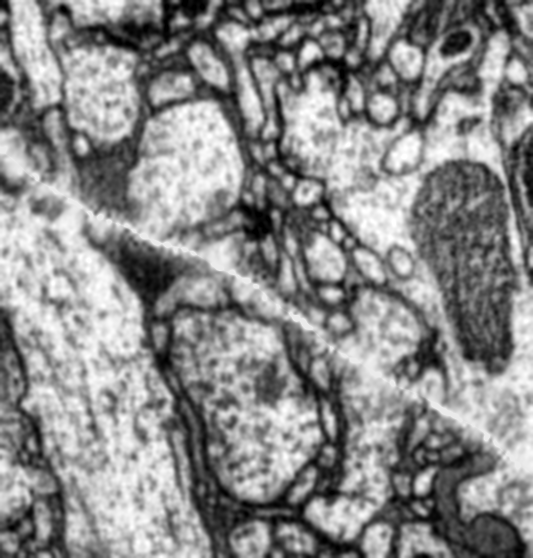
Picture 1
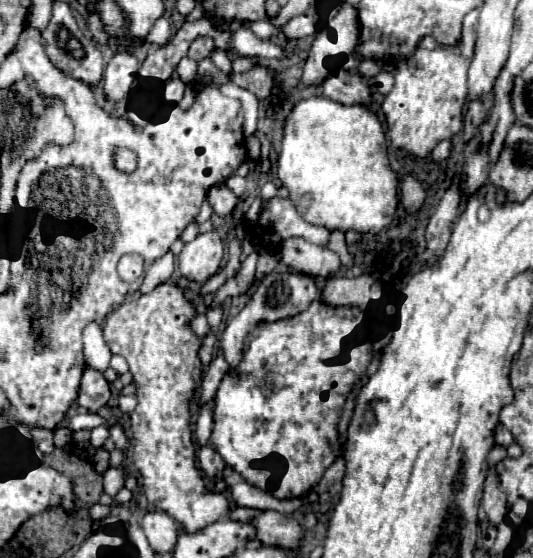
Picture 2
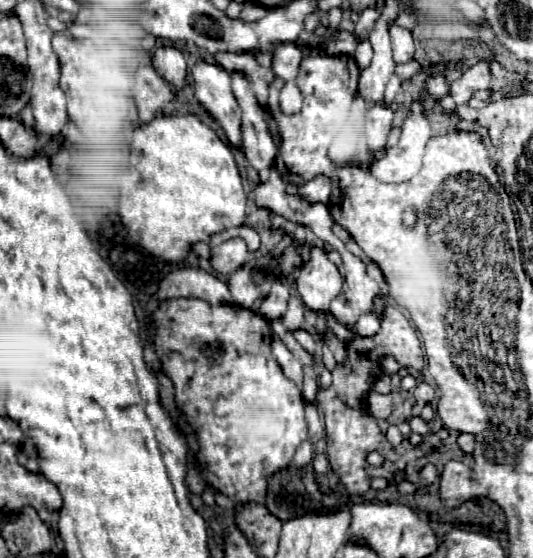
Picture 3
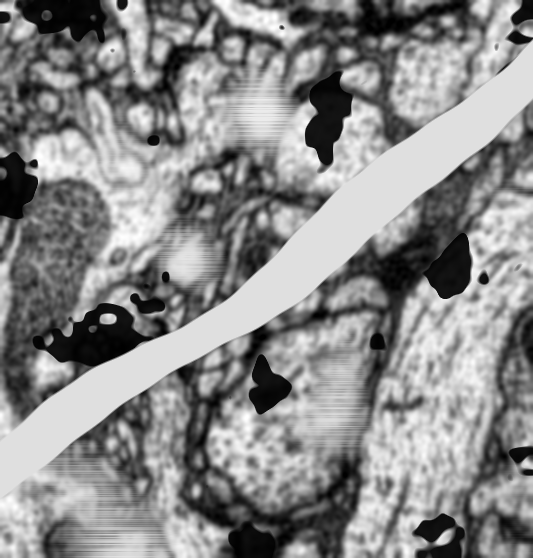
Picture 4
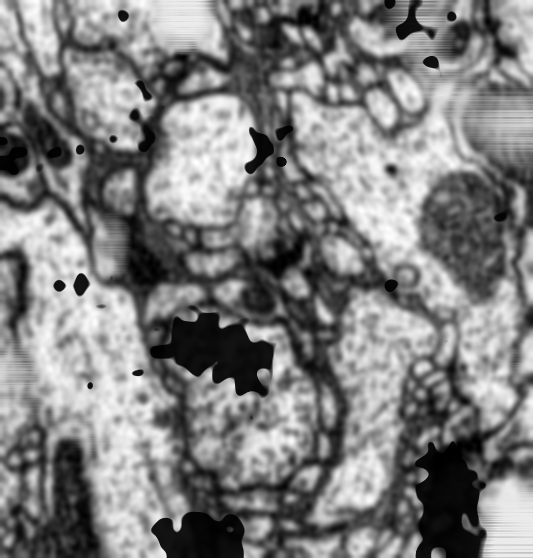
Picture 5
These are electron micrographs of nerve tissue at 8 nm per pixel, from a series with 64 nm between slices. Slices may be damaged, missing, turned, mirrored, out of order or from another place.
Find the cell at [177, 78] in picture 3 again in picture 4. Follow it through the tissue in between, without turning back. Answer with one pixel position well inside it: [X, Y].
[345, 53]

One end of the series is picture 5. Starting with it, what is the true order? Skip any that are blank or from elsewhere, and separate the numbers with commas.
5, 2, 1, 4, 3

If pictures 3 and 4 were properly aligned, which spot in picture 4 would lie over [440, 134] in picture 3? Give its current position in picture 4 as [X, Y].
[80, 145]

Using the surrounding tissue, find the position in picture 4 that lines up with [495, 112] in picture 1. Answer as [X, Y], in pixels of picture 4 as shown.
[28, 131]

